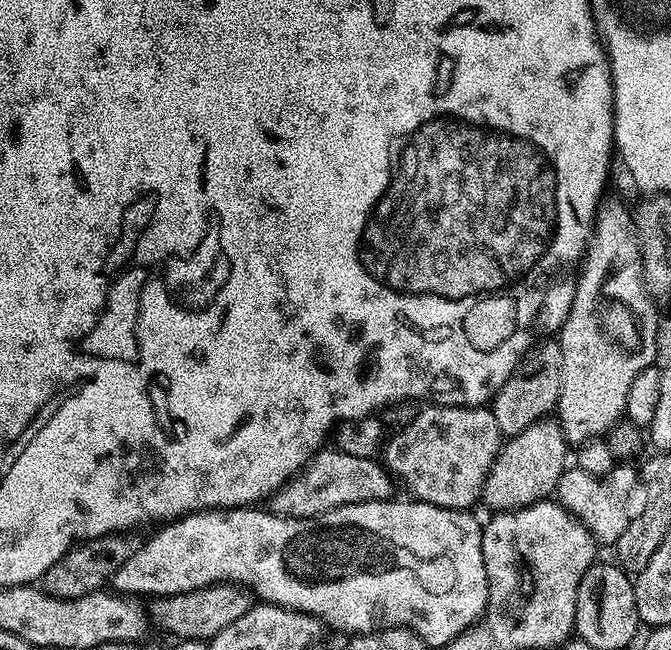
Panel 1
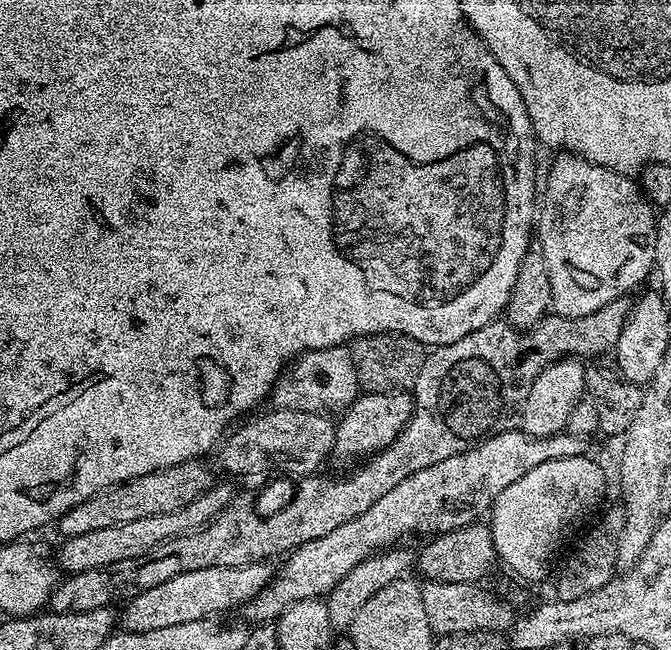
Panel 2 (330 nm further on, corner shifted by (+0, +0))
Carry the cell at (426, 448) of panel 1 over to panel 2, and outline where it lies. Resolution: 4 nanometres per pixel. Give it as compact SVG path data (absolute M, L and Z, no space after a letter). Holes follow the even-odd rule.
M408 390L390 392L364 392L339 417L336 425L335 455L344 460L363 461L375 456L383 448L389 448L398 434L412 419L414 396Z

